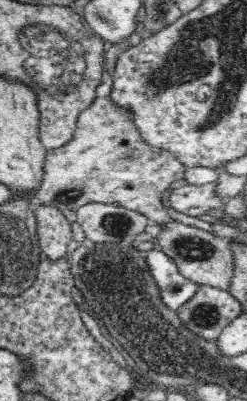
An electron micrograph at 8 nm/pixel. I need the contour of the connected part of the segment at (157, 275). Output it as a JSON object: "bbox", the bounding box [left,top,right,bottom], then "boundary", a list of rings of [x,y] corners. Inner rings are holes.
{"bbox":[145,250,199,313],"boundary":[[[150,250],[146,253],[145,260],[148,270],[160,290],[162,304],[177,313],[181,305],[196,295],[199,285],[182,276],[178,272],[176,262],[166,256],[162,250]]]}

